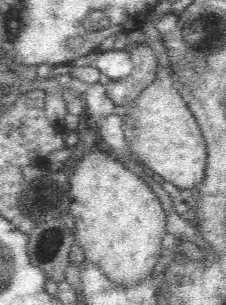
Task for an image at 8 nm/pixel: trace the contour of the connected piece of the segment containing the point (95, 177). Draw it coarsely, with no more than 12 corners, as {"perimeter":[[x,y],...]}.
{"perimeter":[[100,150],[68,166],[85,260],[131,285],[166,214],[138,170]]}

